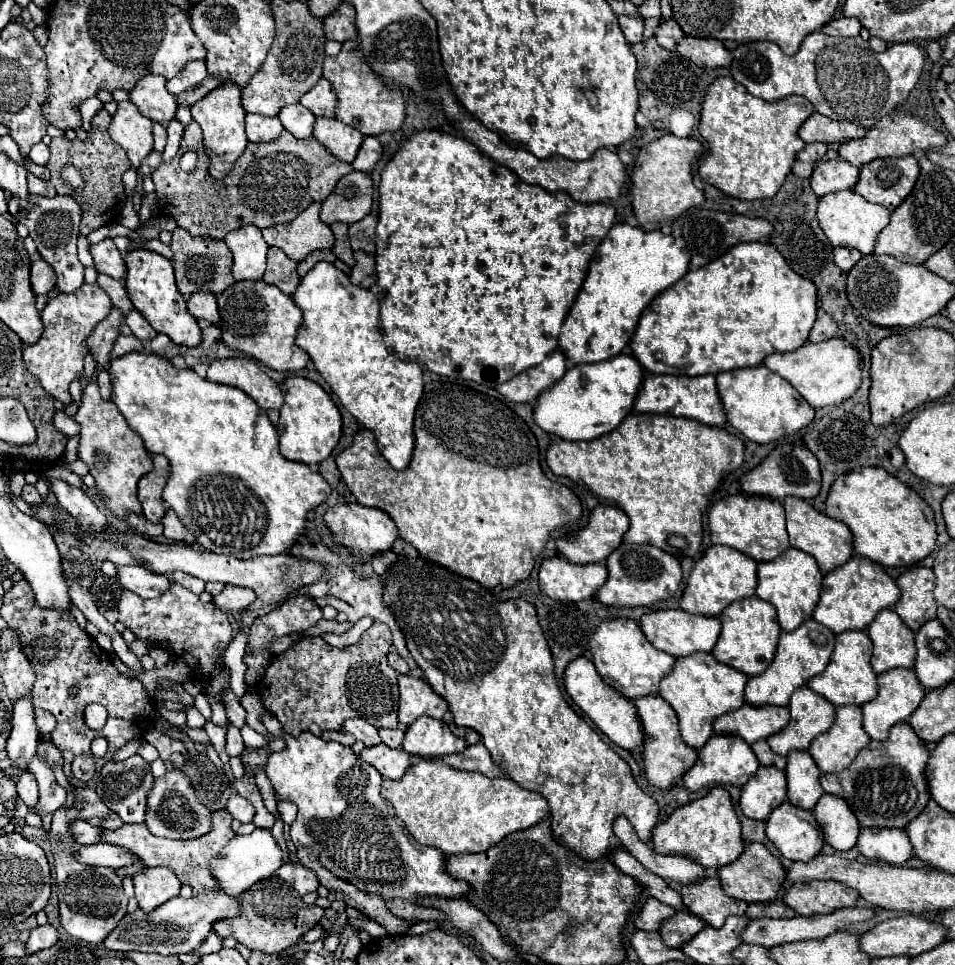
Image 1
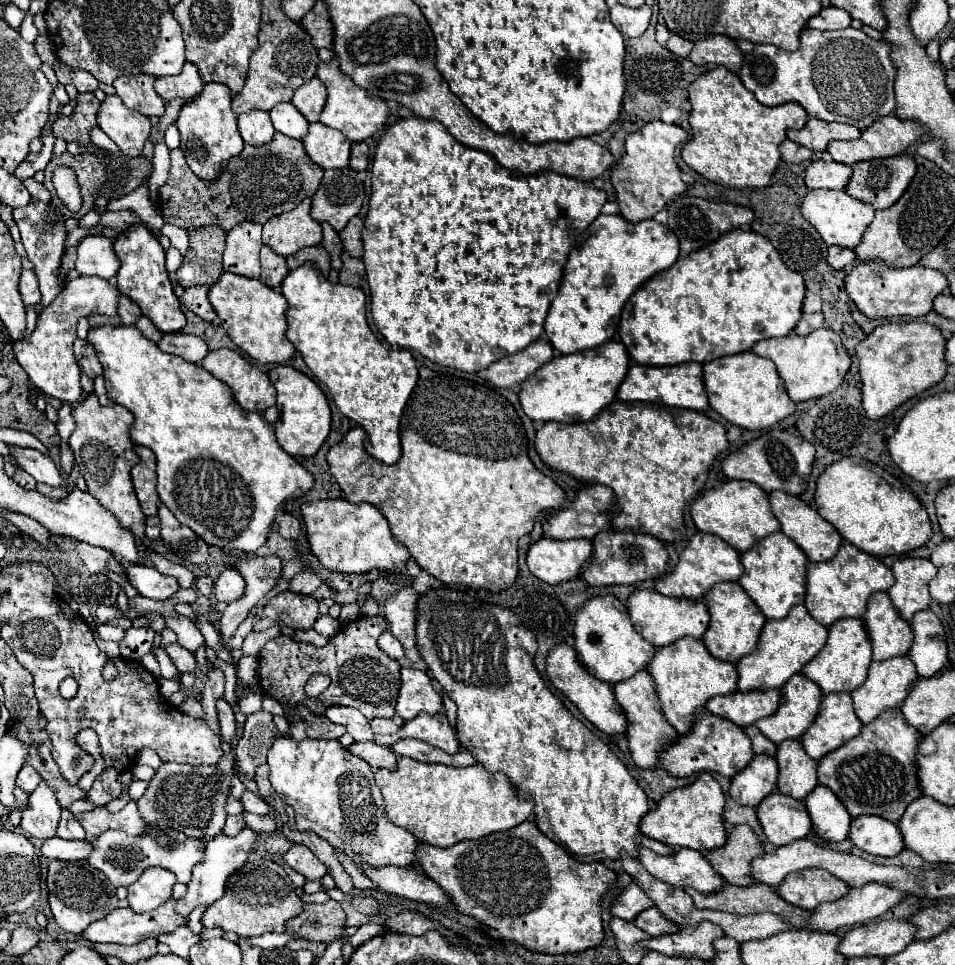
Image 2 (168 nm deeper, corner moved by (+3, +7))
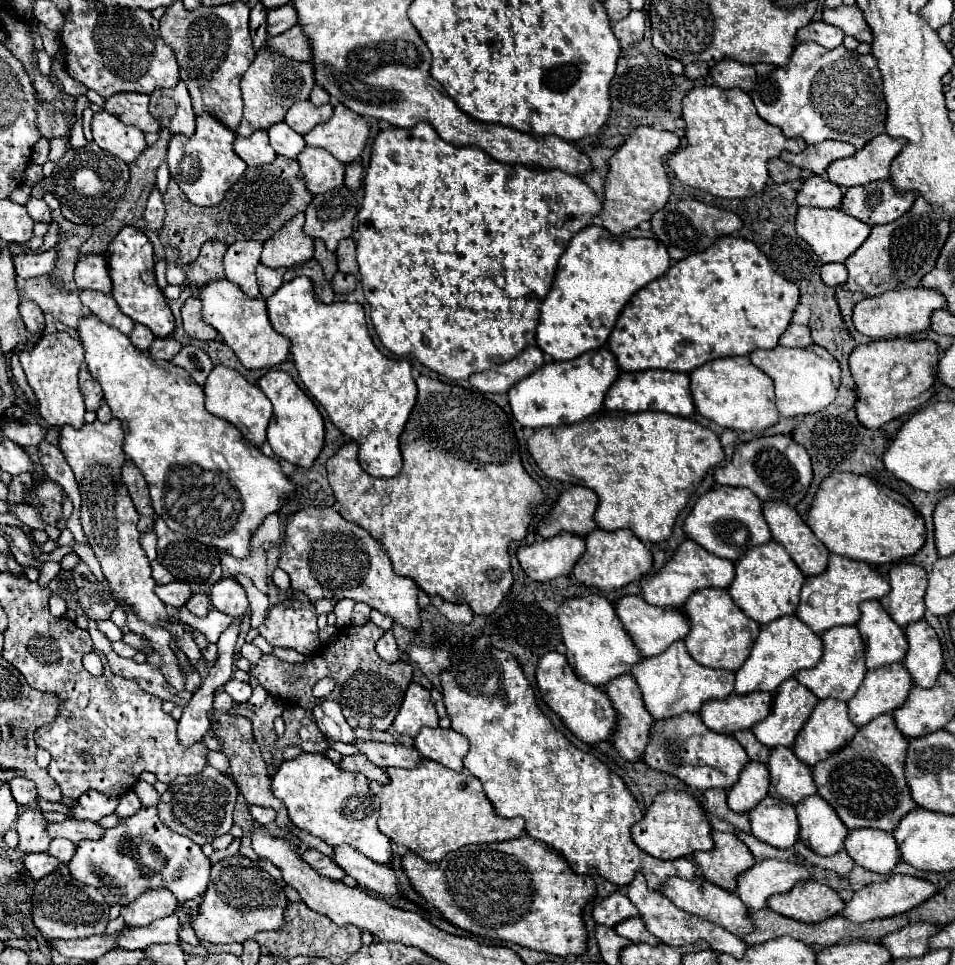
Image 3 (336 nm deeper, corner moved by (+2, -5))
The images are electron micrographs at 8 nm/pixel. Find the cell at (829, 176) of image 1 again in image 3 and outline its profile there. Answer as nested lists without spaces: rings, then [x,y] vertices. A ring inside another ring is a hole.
[[[810,175],[802,189],[798,191],[796,197],[798,205],[812,205],[812,207],[822,207],[822,209],[834,209],[840,207],[842,201],[842,187],[836,183],[832,185],[830,179],[822,175]]]

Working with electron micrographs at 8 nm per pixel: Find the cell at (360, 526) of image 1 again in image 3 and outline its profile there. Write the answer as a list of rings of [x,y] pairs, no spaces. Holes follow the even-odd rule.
[[[306,507],[288,517],[278,567],[290,575],[292,589],[306,593],[310,601],[350,597],[390,615],[406,629],[420,627],[418,585],[410,577],[396,575],[382,543],[358,523],[346,521],[334,507]]]

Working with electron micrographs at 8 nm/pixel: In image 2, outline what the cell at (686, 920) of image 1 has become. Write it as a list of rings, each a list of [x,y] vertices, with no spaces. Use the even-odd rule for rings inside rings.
[[[649,907],[649,909],[641,911],[641,913],[633,919],[633,923],[635,923],[639,929],[643,929],[645,933],[649,933],[651,937],[665,935],[665,933],[675,933],[675,931],[679,929],[677,925],[669,923],[669,919],[665,919],[665,917],[661,915],[661,911],[657,911],[655,907]]]

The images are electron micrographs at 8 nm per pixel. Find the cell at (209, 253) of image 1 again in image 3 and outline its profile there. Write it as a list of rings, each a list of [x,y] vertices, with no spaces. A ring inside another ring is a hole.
[[[206,241],[202,245],[198,259],[186,267],[188,285],[194,289],[202,289],[212,281],[224,279],[224,267],[222,267],[224,253],[226,245],[222,241]]]

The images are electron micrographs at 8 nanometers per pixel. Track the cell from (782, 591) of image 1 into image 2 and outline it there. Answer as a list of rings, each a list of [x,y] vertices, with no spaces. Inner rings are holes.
[[[781,531],[771,533],[769,537],[755,543],[755,547],[741,553],[741,563],[745,567],[745,573],[739,577],[739,583],[767,619],[783,619],[793,605],[803,603],[807,557]]]

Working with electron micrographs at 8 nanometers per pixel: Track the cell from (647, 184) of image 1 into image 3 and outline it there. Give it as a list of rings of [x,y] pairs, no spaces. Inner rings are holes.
[[[646,125],[646,127],[638,127],[628,137],[628,141],[612,155],[610,173],[604,183],[606,201],[600,213],[600,219],[610,233],[622,235],[628,229],[638,227],[642,221],[650,221],[652,215],[668,203],[670,179],[662,157],[676,151],[678,147],[680,147],[678,135]]]

